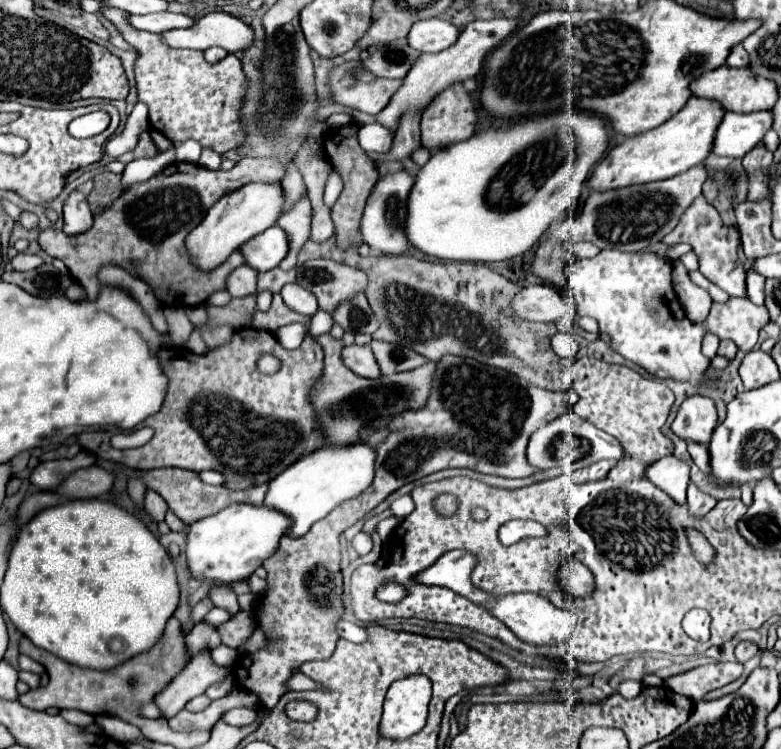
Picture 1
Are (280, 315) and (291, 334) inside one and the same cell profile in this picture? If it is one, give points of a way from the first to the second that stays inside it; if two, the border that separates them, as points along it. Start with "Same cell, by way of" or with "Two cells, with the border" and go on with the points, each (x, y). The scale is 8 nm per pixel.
Two cells, with the border (275, 334), (275, 332), (279, 328), (284, 327), (286, 325), (304, 324), (307, 336)

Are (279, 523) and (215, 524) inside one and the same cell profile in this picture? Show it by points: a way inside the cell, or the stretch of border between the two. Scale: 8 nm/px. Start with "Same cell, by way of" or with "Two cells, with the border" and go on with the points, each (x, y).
Same cell, by way of (247, 525)

